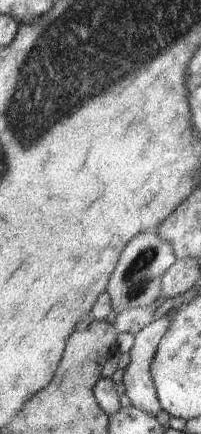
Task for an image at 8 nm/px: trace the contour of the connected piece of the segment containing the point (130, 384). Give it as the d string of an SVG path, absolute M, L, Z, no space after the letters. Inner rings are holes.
M174 307L134 336L134 346L129 351L130 363L124 372L123 383L132 406L151 412L155 416L164 409L158 398L154 377L151 376L151 366L153 366L163 336L171 328L173 312L175 312Z

